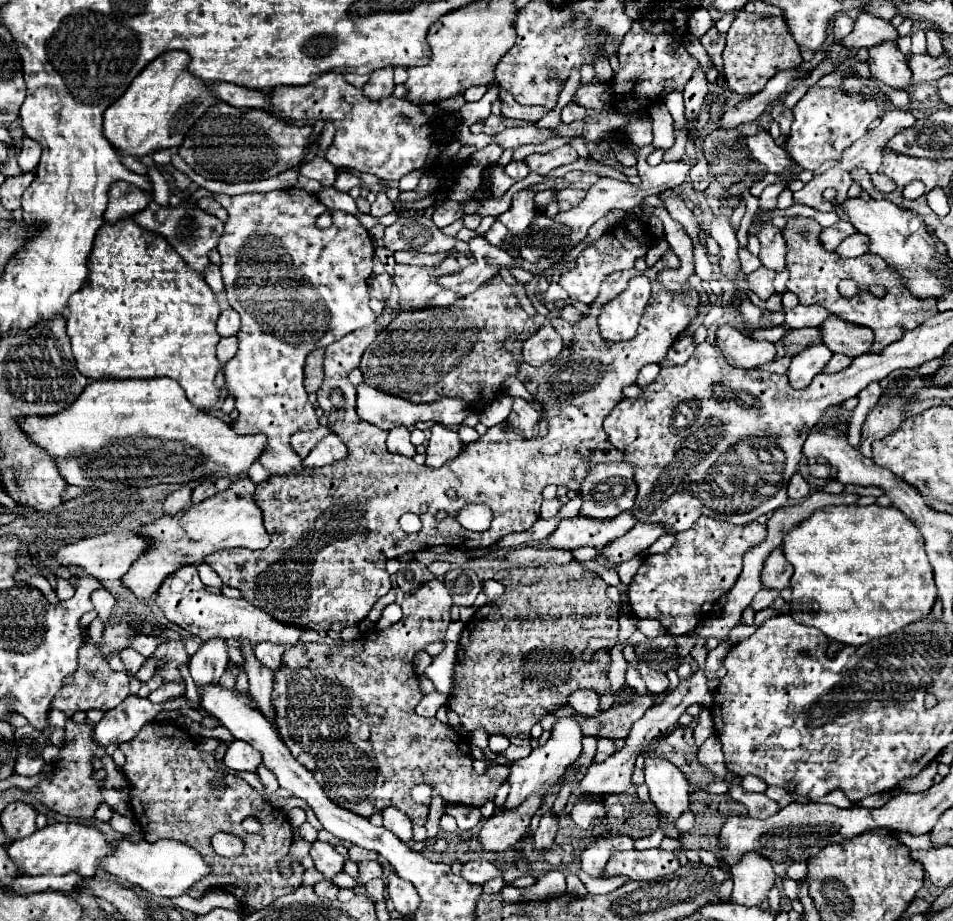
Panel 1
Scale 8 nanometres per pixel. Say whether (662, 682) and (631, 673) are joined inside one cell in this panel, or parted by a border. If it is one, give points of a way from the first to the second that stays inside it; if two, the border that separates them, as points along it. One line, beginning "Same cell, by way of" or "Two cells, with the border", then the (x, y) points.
Two cells, with the border (636, 666), (638, 671), (640, 671), (640, 675), (642, 676), (644, 683), (646, 683), (646, 687), (648, 687), (648, 691), (650, 691), (650, 694)

